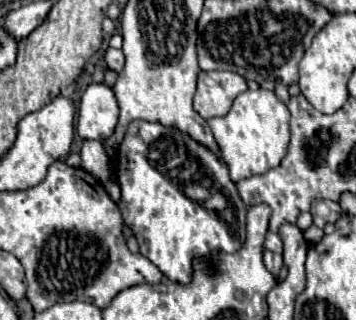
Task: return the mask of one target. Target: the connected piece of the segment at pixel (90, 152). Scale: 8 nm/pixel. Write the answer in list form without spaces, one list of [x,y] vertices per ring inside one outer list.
[[[85,140],[80,151],[81,168],[93,174],[101,184],[105,184],[111,176],[109,172],[109,156],[99,140]]]

